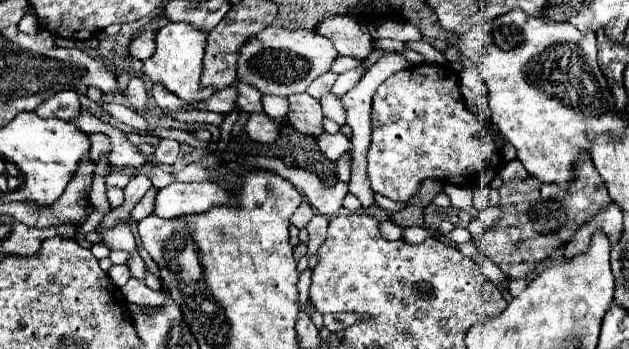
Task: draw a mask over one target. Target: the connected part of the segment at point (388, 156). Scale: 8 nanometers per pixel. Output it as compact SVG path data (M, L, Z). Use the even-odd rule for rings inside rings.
M414 65L388 77L374 95L372 105L372 145L368 149L368 173L372 173L372 191L388 199L408 201L420 187L420 181L432 177L452 185L466 185L466 179L496 161L494 139L484 131L460 95L458 75L450 67Z

